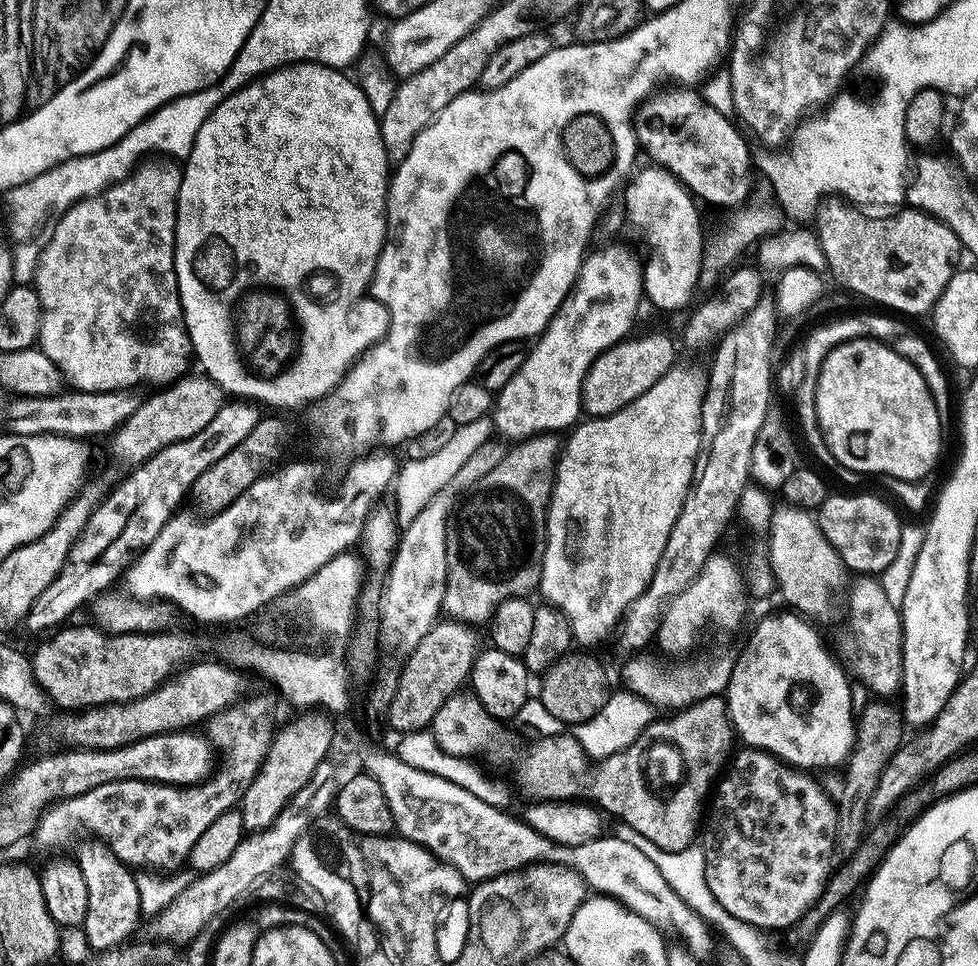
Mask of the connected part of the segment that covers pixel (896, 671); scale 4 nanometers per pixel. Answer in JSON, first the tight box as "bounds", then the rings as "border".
{"bounds":[844,574,904,698],"border":[[[864,574],[853,580],[856,581],[853,584],[851,581],[850,584],[850,592],[852,588],[852,636],[848,636],[844,640],[844,652],[848,655],[846,668],[855,679],[857,676],[870,691],[877,692],[875,694],[877,697],[888,698],[891,692],[899,693],[900,679],[902,678],[904,628],[900,625],[900,609],[890,602],[890,598],[886,598],[886,590],[882,590],[879,579]]]}

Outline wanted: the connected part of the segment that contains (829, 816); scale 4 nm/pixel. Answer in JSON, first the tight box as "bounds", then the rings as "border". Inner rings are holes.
{"bounds":[702,747,839,930],"border":[[[743,747],[733,755],[729,768],[725,771],[723,778],[715,785],[714,795],[710,800],[710,807],[706,812],[706,823],[702,828],[702,847],[704,849],[704,873],[706,882],[710,886],[710,894],[734,914],[734,918],[742,918],[742,922],[753,924],[761,930],[776,930],[772,928],[788,928],[799,925],[800,919],[818,903],[824,888],[828,884],[834,871],[832,859],[837,859],[836,851],[836,828],[839,826],[839,814],[833,797],[824,793],[824,788],[816,780],[811,780],[809,773],[801,769],[793,768],[792,765],[773,756],[772,753],[764,752],[759,748]]]}

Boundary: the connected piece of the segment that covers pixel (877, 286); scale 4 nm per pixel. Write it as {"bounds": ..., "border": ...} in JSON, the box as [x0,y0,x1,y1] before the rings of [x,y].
{"bounds":[814,198,961,317],"border":[[[840,198],[820,200],[815,212],[814,231],[828,263],[827,271],[836,275],[836,280],[840,283],[837,285],[841,289],[856,296],[865,296],[881,309],[891,310],[905,317],[931,313],[940,292],[946,290],[946,282],[950,282],[961,263],[960,239],[954,234],[954,230],[950,230],[950,226],[946,226],[941,220],[935,220],[928,213],[911,206],[893,211],[896,212],[893,216],[863,216],[860,212],[863,211],[859,207]]]}

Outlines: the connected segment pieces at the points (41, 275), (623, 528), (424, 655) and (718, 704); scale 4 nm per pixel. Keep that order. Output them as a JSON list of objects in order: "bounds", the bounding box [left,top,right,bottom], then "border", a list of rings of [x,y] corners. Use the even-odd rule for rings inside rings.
[{"bounds":[34,158,194,392],"border":[[[148,158],[133,168],[124,180],[117,181],[106,190],[94,194],[90,198],[80,200],[54,226],[54,234],[50,242],[42,250],[42,254],[36,263],[36,279],[34,287],[40,303],[40,339],[38,347],[40,351],[50,358],[60,371],[61,377],[68,380],[73,389],[78,392],[127,392],[137,390],[143,384],[156,384],[152,386],[167,386],[173,380],[180,379],[189,371],[188,363],[194,360],[192,343],[188,337],[188,331],[184,325],[184,311],[180,301],[178,290],[178,278],[176,277],[176,203],[178,202],[178,190],[180,189],[180,177],[182,168],[172,158]]]},{"bounds":[538,362,708,645],"border":[[[677,362],[646,394],[614,414],[577,423],[571,429],[572,437],[563,441],[556,461],[556,485],[548,503],[548,545],[538,592],[570,622],[577,645],[600,644],[612,631],[615,633],[634,598],[648,588],[692,488],[700,445],[700,411],[707,386],[708,372],[704,368]]]},{"bounds":[386,622,478,734],"border":[[[437,622],[424,638],[407,653],[401,670],[401,681],[386,721],[387,727],[392,727],[396,734],[405,732],[423,732],[431,725],[433,718],[442,710],[442,702],[465,687],[466,681],[471,677],[472,664],[476,661],[478,645],[472,637],[473,629],[463,622]]]},{"bounds":[572,694,734,852],"border":[[[705,694],[687,708],[681,708],[665,716],[668,716],[665,720],[653,719],[632,745],[606,757],[608,764],[600,760],[604,772],[608,772],[604,780],[592,780],[592,784],[584,784],[584,780],[580,780],[580,784],[572,784],[572,788],[576,788],[576,792],[584,792],[581,801],[591,801],[608,816],[617,816],[621,825],[638,830],[638,834],[650,838],[650,842],[654,842],[655,846],[662,846],[662,850],[677,852],[693,847],[695,840],[692,839],[695,836],[697,839],[706,801],[733,755],[734,729],[732,719],[728,716],[728,702],[723,695]]]}]

